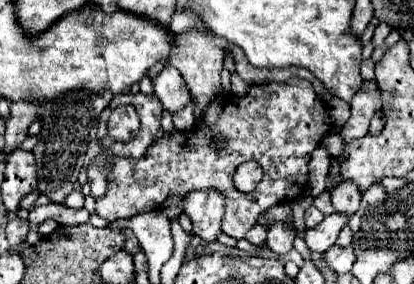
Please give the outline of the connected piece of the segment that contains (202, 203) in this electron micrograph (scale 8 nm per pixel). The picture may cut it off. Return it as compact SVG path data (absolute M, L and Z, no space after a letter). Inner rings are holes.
M196 190L184 196L184 212L190 216L194 228L192 232L202 240L216 240L222 232L222 210L224 200L218 190Z

